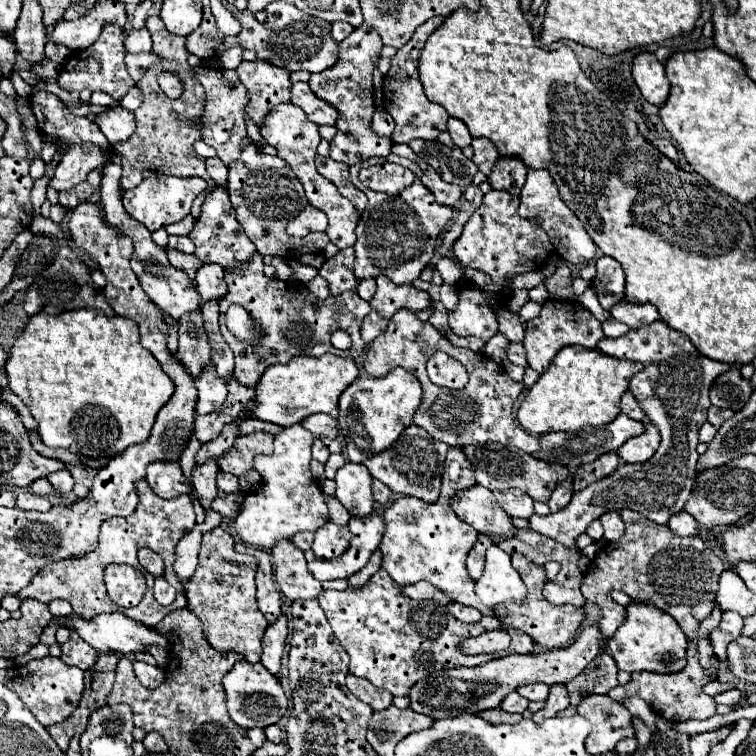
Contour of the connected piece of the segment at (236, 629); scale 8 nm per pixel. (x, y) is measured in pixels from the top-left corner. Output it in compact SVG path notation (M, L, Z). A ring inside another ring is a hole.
M216 527L202 535L202 547L198 553L200 561L194 575L186 583L188 609L202 621L206 641L216 651L234 651L244 655L244 661L260 661L260 641L268 627L268 621L256 603L254 575L258 559L252 555L240 555L234 551L234 539L222 527Z

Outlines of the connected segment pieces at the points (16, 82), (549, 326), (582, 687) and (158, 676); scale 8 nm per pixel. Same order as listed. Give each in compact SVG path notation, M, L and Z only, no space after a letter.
M14 71L9 77L10 81L17 90L18 96L29 97L32 91L32 86L28 85L21 77L18 75L18 71Z
M548 299L542 305L542 311L536 319L526 323L524 331L524 349L526 349L526 363L530 369L544 373L552 361L552 357L566 345L582 345L588 349L594 349L598 341L604 337L600 321L594 319L594 315L584 309L578 301L556 301Z
M600 653L592 663L588 663L588 667L576 679L572 679L566 685L570 707L560 715L576 715L576 707L584 699L582 693L588 693L588 695L608 693L612 687L616 687L618 685L616 673L618 669L616 669L614 659L608 653Z
M134 661L134 673L138 677L138 681L148 687L148 689L156 689L162 681L164 681L164 671L160 667L154 667L154 665L148 665L148 663L140 663L140 661Z

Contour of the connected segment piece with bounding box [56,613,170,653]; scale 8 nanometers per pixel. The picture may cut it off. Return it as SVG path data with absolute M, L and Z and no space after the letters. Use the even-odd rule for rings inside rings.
M102 613L96 615L92 619L68 619L68 617L58 617L56 623L60 627L66 629L74 629L88 645L92 645L96 651L100 653L108 653L108 651L116 651L116 653L136 653L136 651L144 651L148 645L159 645L165 649L169 649L170 643L162 635L158 635L156 631L148 629L146 625L142 625L140 621L134 621L122 613Z

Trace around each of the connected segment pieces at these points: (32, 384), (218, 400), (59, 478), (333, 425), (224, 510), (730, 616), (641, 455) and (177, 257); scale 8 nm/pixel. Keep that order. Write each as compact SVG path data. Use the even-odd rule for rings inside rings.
M74 309L60 315L40 311L32 315L12 345L6 375L10 389L30 407L32 417L38 421L42 441L48 447L64 447L88 457L114 457L132 443L148 439L158 409L174 391L156 357L140 345L136 323L118 315L106 317L98 309Z
M210 361L200 377L196 377L198 401L196 401L196 415L208 415L222 407L226 399L226 381L216 373L214 363Z
M66 467L56 471L56 473L52 473L52 475L48 475L48 481L52 483L54 489L58 489L62 493L72 491L72 485L74 485L74 479L72 479L72 475L70 475L70 471Z
M324 413L310 415L308 419L304 419L302 425L304 425L312 435L316 435L316 437L336 439L336 435L338 435L338 423L336 423L336 419L332 419L330 415L324 415Z
M232 493L232 495L218 495L212 501L212 509L222 513L226 519L234 519L236 511L240 509L240 499L244 499L244 493Z
M726 611L722 615L722 621L720 625L710 633L710 643L714 647L714 653L718 659L724 661L724 655L726 655L726 645L734 639L740 637L740 631L742 631L742 617L736 615L734 611Z
M648 421L646 431L638 437L628 439L620 449L618 449L618 457L622 463L644 463L648 461L656 447L660 445L660 433L658 429Z
M168 251L168 259L170 259L170 265L184 271L190 279L194 279L196 271L202 267L200 259L196 259L196 255L180 255L178 251Z

